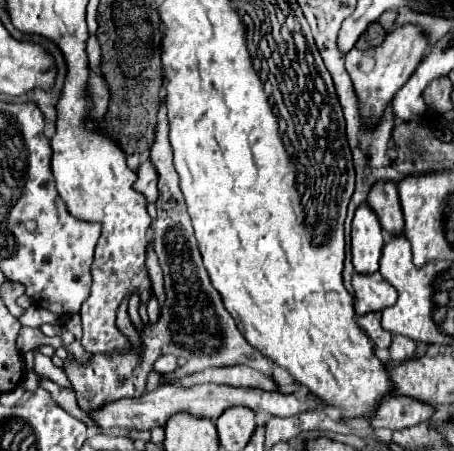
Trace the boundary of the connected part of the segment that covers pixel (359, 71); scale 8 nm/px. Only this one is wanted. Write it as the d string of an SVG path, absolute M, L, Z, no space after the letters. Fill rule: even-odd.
M400 26L394 32L386 36L386 40L368 50L352 48L346 54L346 72L350 74L350 80L354 84L354 92L358 96L358 108L362 108L362 124L366 128L374 128L378 120L382 118L388 102L396 96L396 90L406 84L406 80L412 76L414 68L422 62L424 52L428 50L428 40L418 26Z

